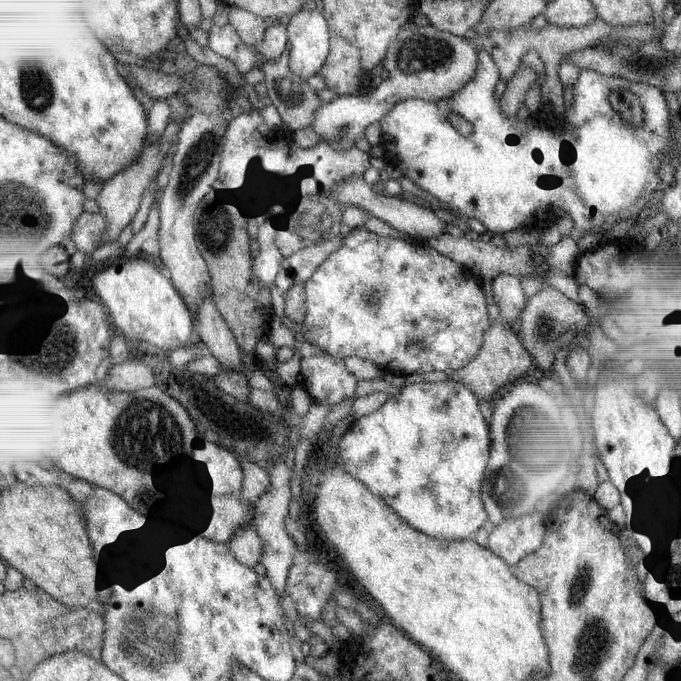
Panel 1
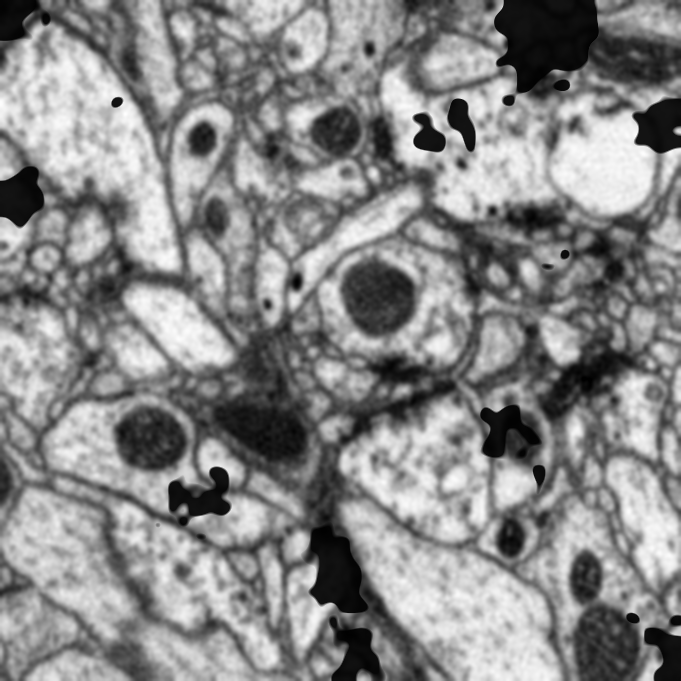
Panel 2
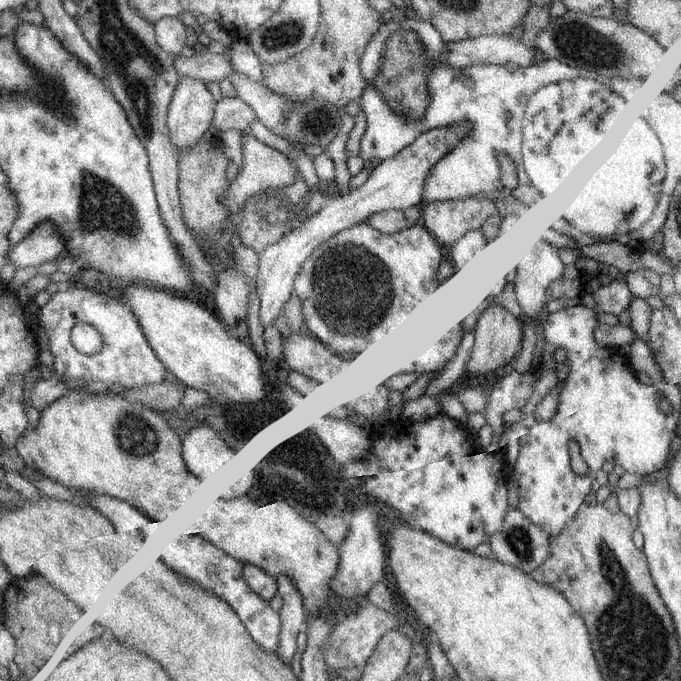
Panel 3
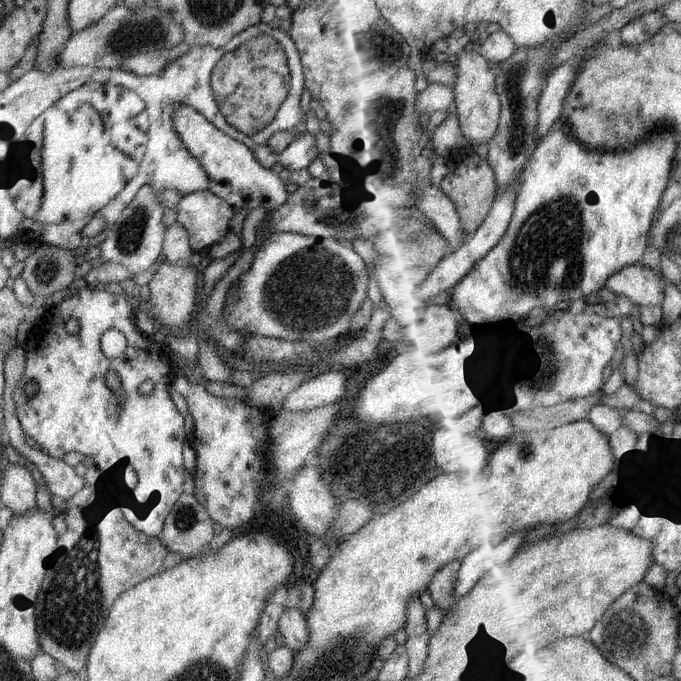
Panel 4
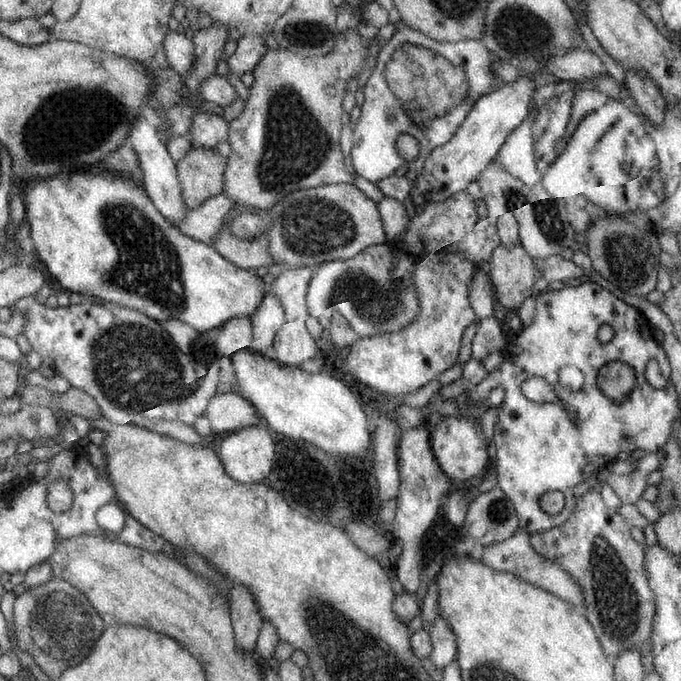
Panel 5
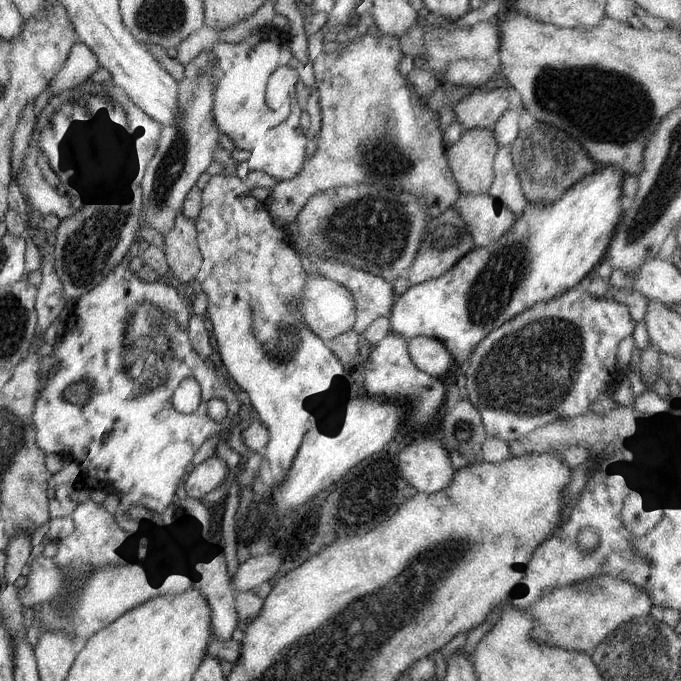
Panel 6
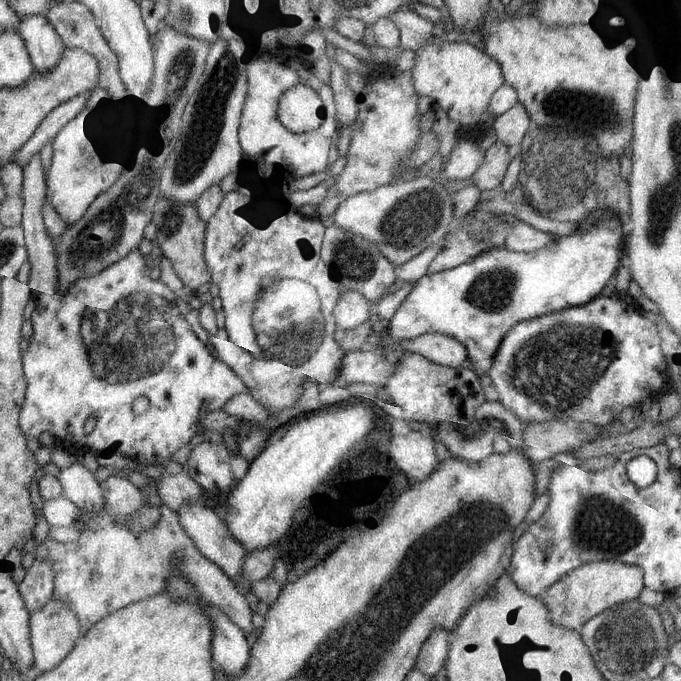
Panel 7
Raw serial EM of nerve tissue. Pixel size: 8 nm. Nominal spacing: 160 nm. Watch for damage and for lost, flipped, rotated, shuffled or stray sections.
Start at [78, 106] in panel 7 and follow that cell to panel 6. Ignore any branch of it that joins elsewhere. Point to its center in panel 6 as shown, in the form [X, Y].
[81, 62]

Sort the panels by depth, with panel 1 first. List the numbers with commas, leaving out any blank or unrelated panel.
1, 2, 3, 4, 5, 6, 7

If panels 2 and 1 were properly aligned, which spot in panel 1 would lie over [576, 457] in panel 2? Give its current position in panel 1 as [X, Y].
[585, 448]

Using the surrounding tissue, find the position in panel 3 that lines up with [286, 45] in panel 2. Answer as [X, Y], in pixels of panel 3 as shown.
[267, 39]

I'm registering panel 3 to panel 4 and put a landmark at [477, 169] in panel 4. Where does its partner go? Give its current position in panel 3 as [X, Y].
[191, 153]

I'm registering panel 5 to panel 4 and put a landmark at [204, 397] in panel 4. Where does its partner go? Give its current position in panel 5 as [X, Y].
[473, 400]

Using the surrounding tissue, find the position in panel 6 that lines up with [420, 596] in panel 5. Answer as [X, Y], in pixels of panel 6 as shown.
[242, 608]

